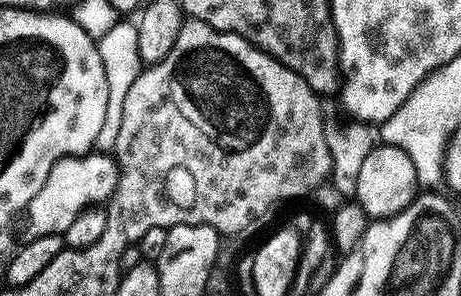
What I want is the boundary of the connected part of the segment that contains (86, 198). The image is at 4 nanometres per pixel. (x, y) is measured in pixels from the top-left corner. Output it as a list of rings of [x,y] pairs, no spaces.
[[[98,154],[94,156],[65,156],[48,174],[48,182],[40,186],[40,194],[32,198],[30,207],[26,209],[24,216],[26,228],[31,237],[56,234],[62,236],[80,218],[80,214],[88,208],[102,206],[109,201],[111,194],[116,190],[118,181],[118,166],[110,154]]]

